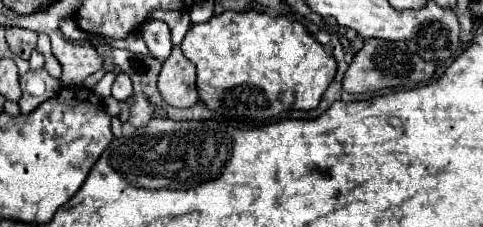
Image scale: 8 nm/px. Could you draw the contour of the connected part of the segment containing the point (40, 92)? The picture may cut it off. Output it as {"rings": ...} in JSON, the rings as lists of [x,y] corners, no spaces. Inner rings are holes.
{"rings":[[[43,67],[41,69],[29,69],[21,77],[21,91],[23,91],[23,97],[19,99],[21,113],[31,113],[43,101],[55,97],[59,93],[59,89],[61,89],[59,81],[53,79]]]}

